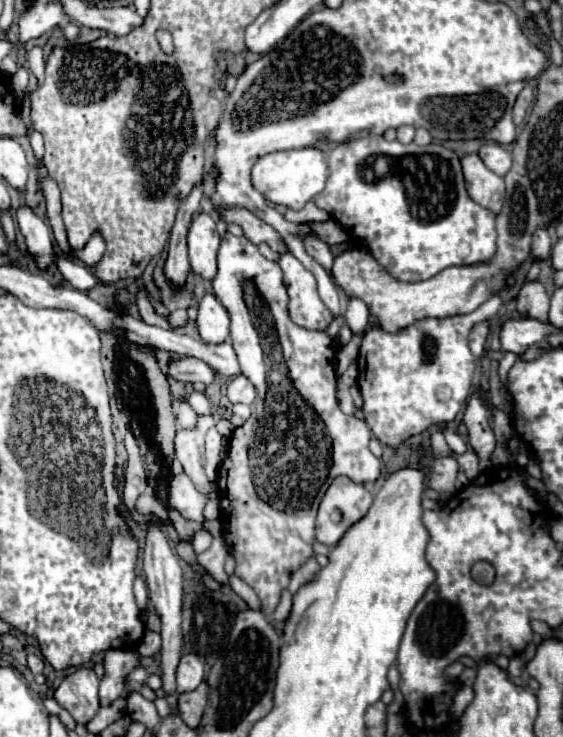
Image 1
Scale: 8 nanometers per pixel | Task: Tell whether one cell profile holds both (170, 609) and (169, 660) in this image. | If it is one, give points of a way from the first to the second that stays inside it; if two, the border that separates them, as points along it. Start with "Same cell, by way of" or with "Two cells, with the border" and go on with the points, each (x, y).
Same cell, by way of (167, 635)

